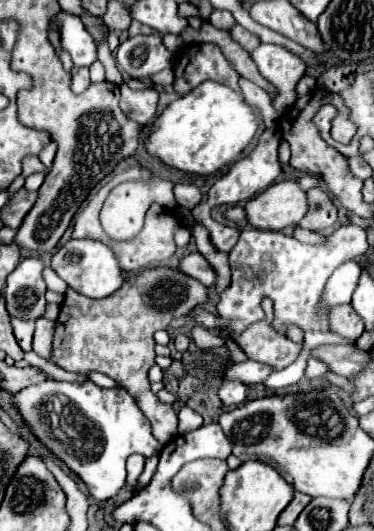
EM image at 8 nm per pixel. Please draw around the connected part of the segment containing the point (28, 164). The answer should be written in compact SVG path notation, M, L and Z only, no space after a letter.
M25 156L25 160L23 160L23 176L29 176L29 174L33 174L37 170L45 170L41 160L37 156Z

